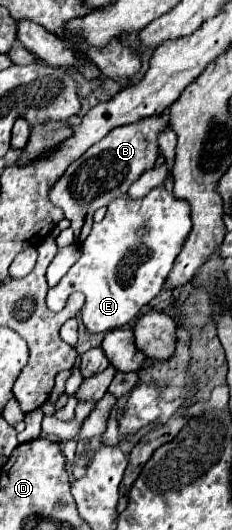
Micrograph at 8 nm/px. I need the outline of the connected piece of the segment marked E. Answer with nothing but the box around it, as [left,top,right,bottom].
[47,187,192,333]

